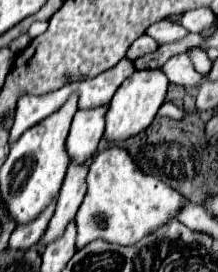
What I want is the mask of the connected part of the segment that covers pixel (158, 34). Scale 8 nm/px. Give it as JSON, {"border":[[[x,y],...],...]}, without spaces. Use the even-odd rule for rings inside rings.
{"border":[[[166,18],[151,25],[146,30],[146,34],[152,37],[159,45],[162,45],[178,41],[189,33],[184,27]]]}

